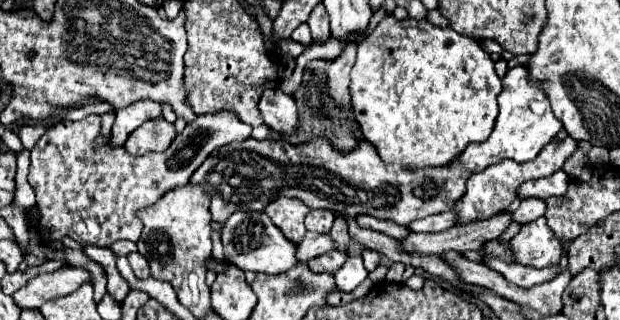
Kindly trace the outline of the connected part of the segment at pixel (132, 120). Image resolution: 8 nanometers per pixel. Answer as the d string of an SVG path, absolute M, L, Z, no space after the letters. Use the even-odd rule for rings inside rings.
M137 101L125 109L115 111L115 123L111 129L111 145L113 147L123 147L127 137L141 127L145 121L155 121L161 119L161 105L153 101Z

